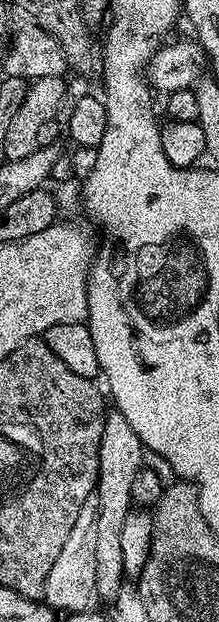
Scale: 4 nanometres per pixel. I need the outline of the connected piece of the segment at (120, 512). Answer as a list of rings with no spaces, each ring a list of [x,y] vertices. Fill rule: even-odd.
[[[115,409],[109,410],[104,416],[102,441],[98,449],[98,477],[96,478],[96,564],[94,577],[96,578],[96,593],[102,600],[115,600],[117,593],[125,584],[124,566],[122,565],[121,534],[122,521],[126,521],[128,512],[133,510],[131,486],[134,476],[142,469],[146,459],[146,448],[141,443],[138,433],[130,429],[130,421],[122,417],[122,413]]]

